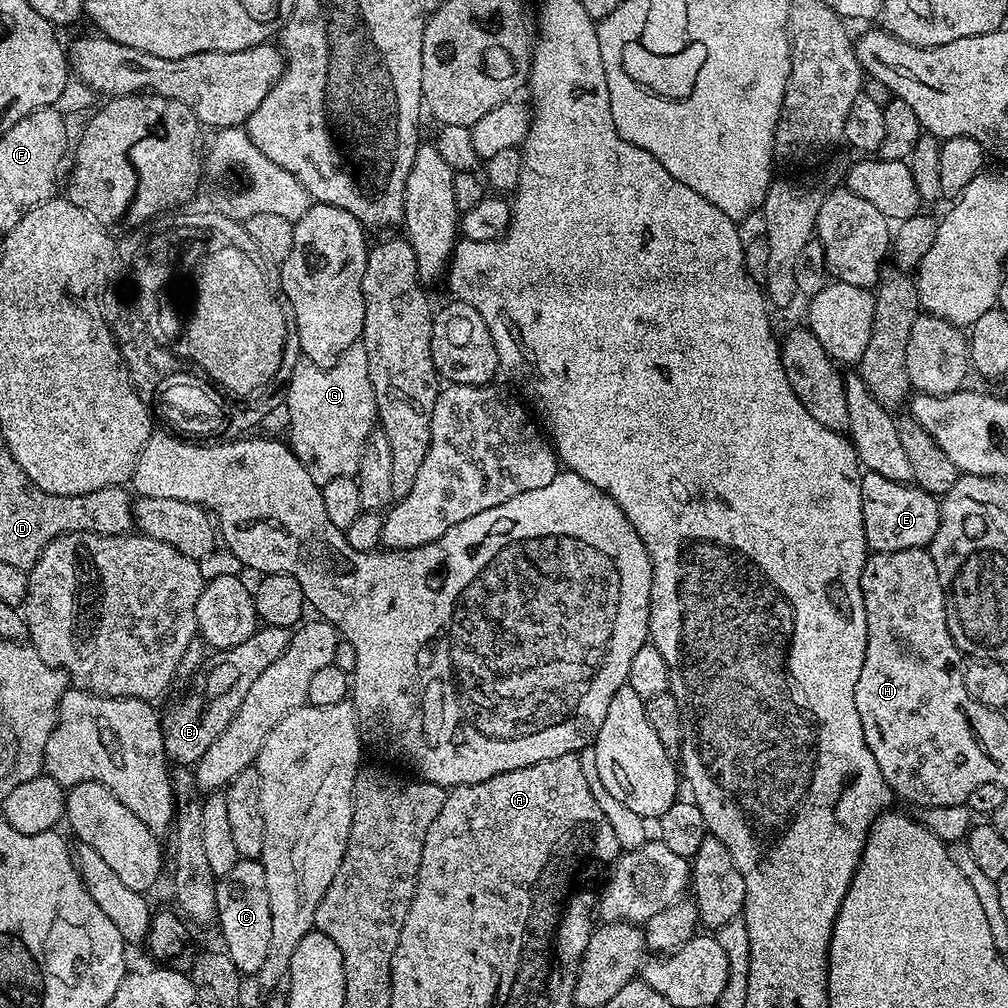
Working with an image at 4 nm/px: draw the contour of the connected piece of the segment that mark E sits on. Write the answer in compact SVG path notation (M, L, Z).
M865 471L860 477L860 485L862 486L862 526L866 530L866 542L868 543L868 547L873 553L897 552L898 550L910 550L911 548L927 549L929 545L931 545L934 534L940 525L940 500L937 499L937 497L932 496L928 492L923 492L923 490L918 487L909 486L908 484L899 484L890 478L882 478L882 474L878 474L877 472Z

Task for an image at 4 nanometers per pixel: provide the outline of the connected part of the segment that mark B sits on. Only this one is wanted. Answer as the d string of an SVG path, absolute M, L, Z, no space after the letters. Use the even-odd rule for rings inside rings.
M260 626L246 642L238 642L238 646L223 649L220 656L212 665L207 665L208 673L205 676L195 677L196 685L181 698L177 704L172 704L162 716L164 726L164 754L169 761L177 765L195 766L210 750L210 745L222 730L230 724L238 706L246 698L250 686L274 658L278 658L290 646L293 629L279 628L278 626Z

